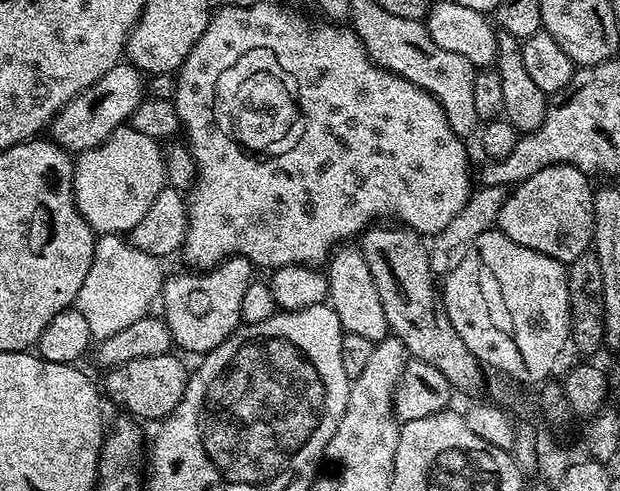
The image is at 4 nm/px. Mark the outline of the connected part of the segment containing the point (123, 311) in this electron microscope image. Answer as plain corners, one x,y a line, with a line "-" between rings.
100,234
97,237
90,272
86,272
86,280
82,280
82,288
74,303
75,309
86,316
93,339
114,336
114,332
122,332
122,328
134,324
134,320
146,317
151,311
148,309
152,301
155,298
157,301
162,294
160,266
157,259
136,249
127,237
119,234

